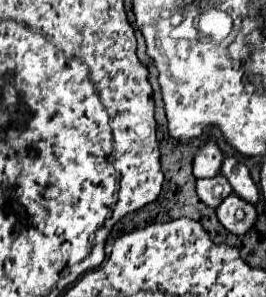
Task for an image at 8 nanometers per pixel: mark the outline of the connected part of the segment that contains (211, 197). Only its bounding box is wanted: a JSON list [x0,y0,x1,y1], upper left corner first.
[196,173,230,207]

